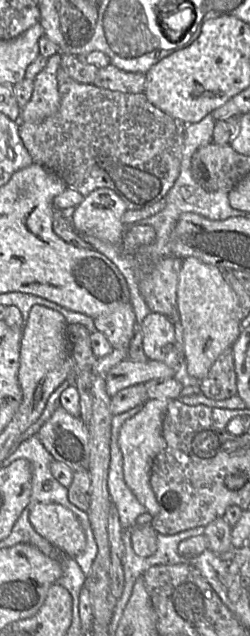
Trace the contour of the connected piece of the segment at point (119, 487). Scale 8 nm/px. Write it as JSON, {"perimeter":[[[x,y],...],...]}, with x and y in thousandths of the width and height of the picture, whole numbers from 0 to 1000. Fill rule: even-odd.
{"perimeter":[[[572,637],[460,653],[448,657],[448,686],[440,698],[440,728],[432,741],[432,774],[444,791],[468,799],[480,824],[492,833],[512,833],[544,825],[548,813],[588,802],[552,788],[532,774],[508,764],[492,745],[492,715],[476,703],[476,678],[496,664],[540,654]]]}

